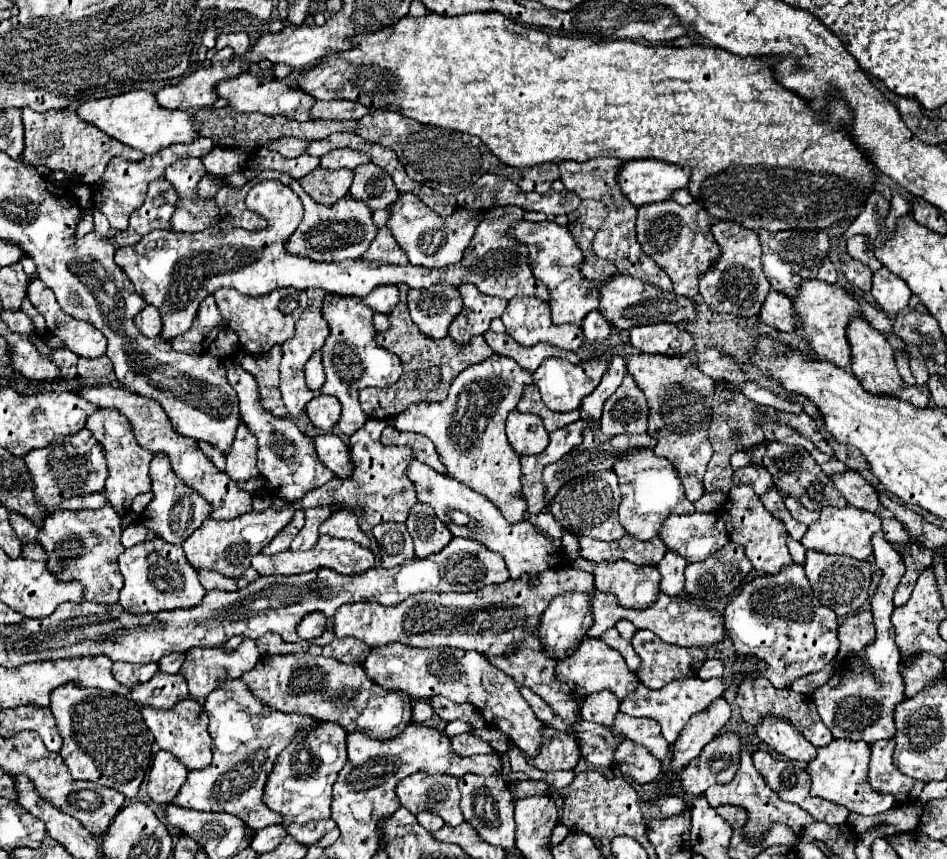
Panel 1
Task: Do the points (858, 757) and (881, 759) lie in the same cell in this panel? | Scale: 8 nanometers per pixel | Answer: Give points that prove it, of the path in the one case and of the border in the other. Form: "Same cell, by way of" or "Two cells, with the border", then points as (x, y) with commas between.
Two cells, with the border (871, 746), (872, 755), (869, 763), (869, 779), (871, 787), (874, 787), (875, 791), (879, 791), (879, 793), (895, 796), (897, 805)

